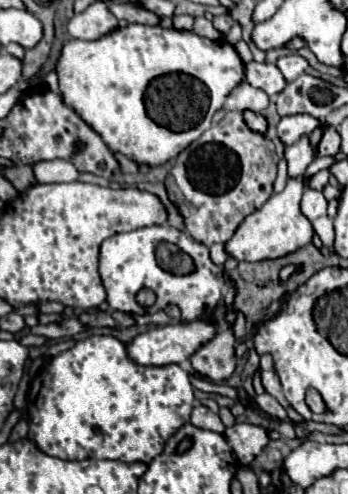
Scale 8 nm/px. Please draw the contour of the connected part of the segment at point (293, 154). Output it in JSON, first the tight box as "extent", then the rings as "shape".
{"extent":[284,137,314,179],"shape":[[[302,137],[298,143],[286,147],[284,157],[288,163],[288,177],[296,177],[296,179],[302,177],[302,173],[314,159],[314,149],[312,149],[308,137]]]}

